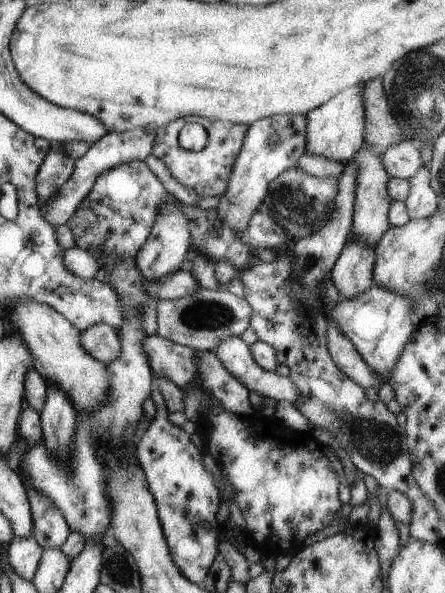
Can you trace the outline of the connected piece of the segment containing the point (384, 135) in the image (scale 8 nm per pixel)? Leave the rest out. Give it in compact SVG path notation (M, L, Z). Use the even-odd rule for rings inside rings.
M381 77L362 83L364 109L364 142L379 155L392 144L404 140L400 125L388 106L381 84Z

